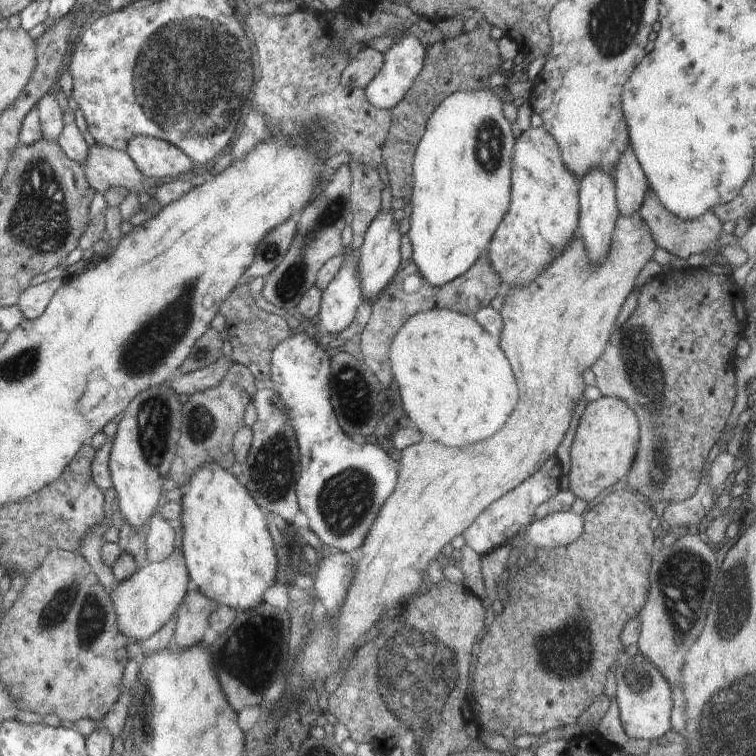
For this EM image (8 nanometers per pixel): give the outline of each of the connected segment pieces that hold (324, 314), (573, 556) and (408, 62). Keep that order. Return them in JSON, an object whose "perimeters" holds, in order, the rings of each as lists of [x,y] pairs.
{"perimeters":[[[[346,248],[344,255],[344,266],[322,291],[318,312],[319,328],[328,334],[338,334],[350,326],[365,298],[362,296],[362,278],[358,272],[360,250]]],[[[626,488],[616,490],[606,494],[593,509],[588,510],[584,516],[584,532],[570,542],[568,546],[558,546],[558,548],[538,548],[536,550],[536,558],[517,571],[512,578],[508,579],[506,584],[507,597],[502,602],[503,611],[498,614],[492,624],[489,626],[482,641],[476,647],[473,653],[472,674],[471,674],[471,690],[470,693],[477,699],[480,714],[477,714],[478,723],[481,730],[486,729],[488,732],[498,732],[510,741],[517,736],[540,736],[551,728],[560,728],[567,724],[574,724],[578,717],[588,709],[590,704],[602,695],[606,678],[610,668],[618,659],[618,654],[625,651],[625,647],[620,642],[620,634],[622,628],[639,617],[648,596],[650,582],[648,582],[648,574],[651,566],[652,556],[654,554],[653,539],[656,535],[650,528],[650,521],[656,517],[652,503],[646,501],[642,494],[635,492],[633,489]]],[[[410,33],[396,35],[396,41],[383,53],[384,64],[382,68],[365,88],[368,102],[378,110],[392,110],[393,106],[396,106],[413,88],[415,80],[422,70],[427,52],[428,47],[422,45],[422,42],[416,36]]]]}

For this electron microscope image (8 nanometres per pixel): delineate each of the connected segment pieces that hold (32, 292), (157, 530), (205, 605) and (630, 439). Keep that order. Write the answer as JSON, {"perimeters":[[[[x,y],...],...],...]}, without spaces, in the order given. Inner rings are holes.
{"perimeters":[[[[58,277],[57,279],[48,279],[36,286],[27,287],[17,302],[23,318],[26,320],[38,318],[46,310],[46,305],[50,302],[56,290],[65,281],[65,278]]],[[[158,511],[154,512],[146,529],[146,561],[149,564],[170,558],[174,552],[173,524],[166,522]]],[[[190,586],[182,600],[182,604],[175,612],[176,628],[174,631],[174,644],[178,648],[190,648],[210,634],[209,616],[219,605],[206,598],[200,590]]],[[[591,397],[578,424],[570,450],[569,489],[584,502],[594,500],[608,486],[628,476],[640,442],[640,420],[624,400]]]]}

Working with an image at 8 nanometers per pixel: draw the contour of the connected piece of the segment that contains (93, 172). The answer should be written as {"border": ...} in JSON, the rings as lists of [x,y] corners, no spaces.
{"border":[[[100,144],[89,146],[86,162],[82,164],[86,178],[94,191],[105,193],[114,186],[136,190],[142,199],[153,193],[157,182],[142,176],[126,151],[106,148]]]}

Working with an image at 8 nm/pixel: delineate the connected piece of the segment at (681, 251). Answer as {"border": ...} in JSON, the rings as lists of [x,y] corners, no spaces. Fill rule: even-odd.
{"border":[[[651,189],[646,192],[646,198],[639,208],[638,216],[644,221],[644,224],[650,228],[650,234],[656,242],[656,246],[664,248],[666,252],[678,256],[678,258],[688,258],[692,254],[704,254],[706,250],[717,250],[716,242],[722,234],[722,223],[713,213],[713,210],[704,212],[702,216],[694,220],[680,220],[674,214],[670,214],[662,202],[656,198],[656,194]]]}

